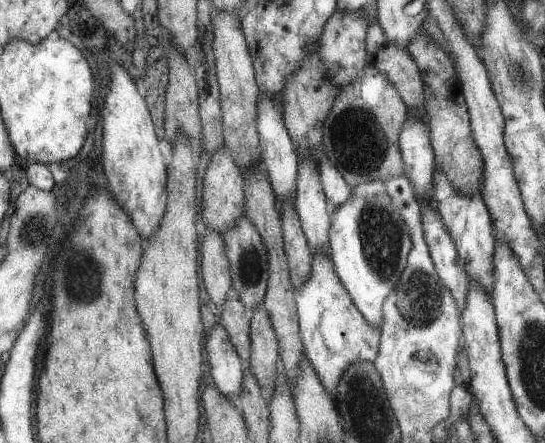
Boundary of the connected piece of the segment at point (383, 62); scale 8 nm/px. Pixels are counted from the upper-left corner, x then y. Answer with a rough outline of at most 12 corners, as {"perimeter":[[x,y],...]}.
{"perimeter":[[377,22],[367,28],[369,64],[398,89],[407,115],[424,119],[422,73]]}

